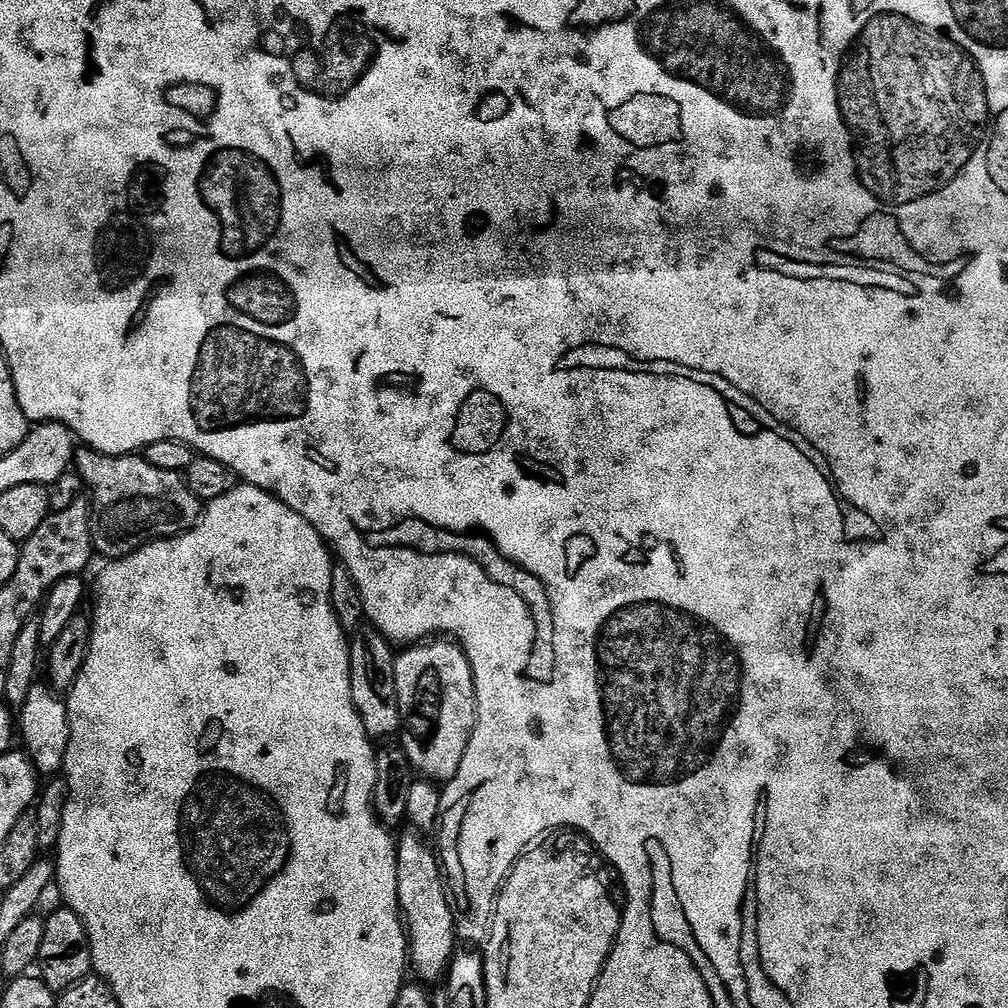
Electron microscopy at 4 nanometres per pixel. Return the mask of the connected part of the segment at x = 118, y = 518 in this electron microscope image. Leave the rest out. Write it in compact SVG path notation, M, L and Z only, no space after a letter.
M84 446L75 453L74 468L90 493L93 549L109 561L121 560L153 540L189 532L200 523L202 501L190 490L187 479L179 472L150 466L143 455L106 456Z

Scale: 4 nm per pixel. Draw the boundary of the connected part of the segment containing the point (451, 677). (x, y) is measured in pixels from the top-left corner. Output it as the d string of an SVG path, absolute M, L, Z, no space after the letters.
M448 638L417 642L397 655L394 682L402 721L398 744L412 763L413 773L433 782L452 780L476 725L476 683L466 654Z

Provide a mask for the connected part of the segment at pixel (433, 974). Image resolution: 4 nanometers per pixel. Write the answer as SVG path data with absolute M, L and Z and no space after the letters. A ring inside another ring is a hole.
M408 830L404 837L399 837L396 845L396 869L398 870L398 902L405 929L408 934L408 958L411 971L417 972L419 979L424 982L436 980L447 973L453 963L452 951L458 947L456 938L456 923L454 922L454 904L448 901L448 892L444 889L444 876L435 851L432 852L420 840L415 831Z

